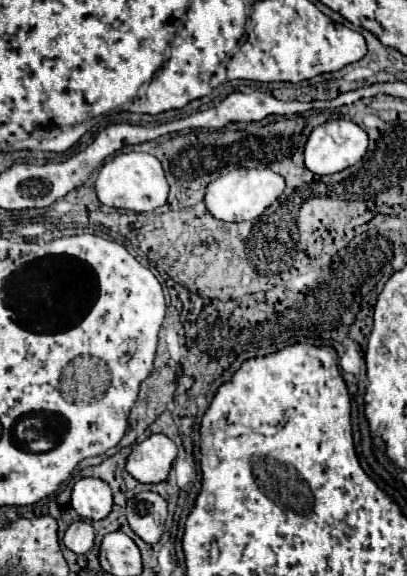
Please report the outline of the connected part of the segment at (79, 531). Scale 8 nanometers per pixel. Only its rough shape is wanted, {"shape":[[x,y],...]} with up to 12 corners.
{"shape":[[80,520],[68,526],[64,544],[76,554],[92,550],[92,524]]}

